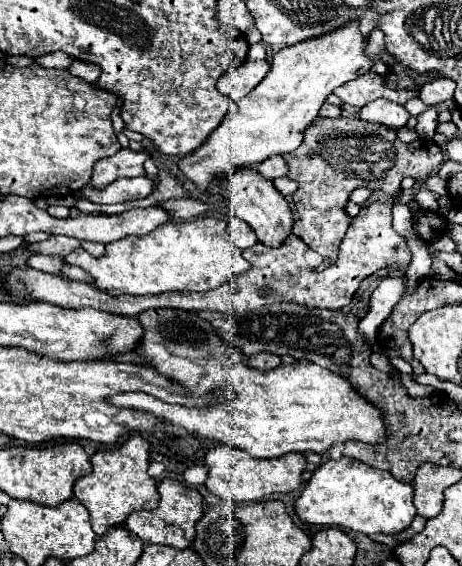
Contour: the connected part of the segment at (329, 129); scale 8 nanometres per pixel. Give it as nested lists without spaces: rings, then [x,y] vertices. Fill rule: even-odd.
[[[320,116],[318,120],[314,120],[314,124],[310,124],[310,128],[306,128],[306,138],[302,140],[300,148],[296,148],[294,152],[288,152],[282,158],[286,160],[288,176],[298,182],[298,190],[292,194],[296,214],[298,214],[298,220],[294,220],[294,224],[292,224],[292,234],[300,236],[302,242],[310,250],[314,250],[314,252],[318,252],[326,258],[326,262],[320,264],[318,270],[324,270],[324,268],[328,268],[330,264],[336,262],[338,246],[340,246],[340,242],[342,242],[342,238],[344,238],[344,234],[350,226],[350,220],[352,220],[352,216],[346,212],[348,196],[352,194],[352,190],[364,186],[368,190],[382,190],[390,198],[396,198],[400,194],[402,178],[410,176],[416,182],[426,180],[444,162],[444,154],[442,154],[438,144],[434,144],[430,140],[414,140],[410,144],[400,142],[394,128],[382,128],[382,124],[364,122],[356,116],[348,116],[348,118],[344,118],[344,116],[322,118]]]

